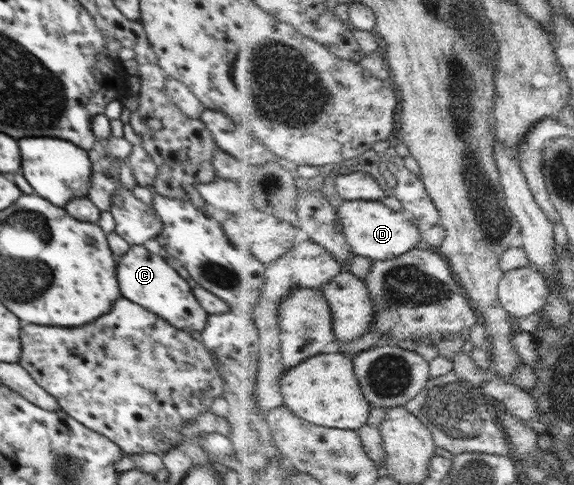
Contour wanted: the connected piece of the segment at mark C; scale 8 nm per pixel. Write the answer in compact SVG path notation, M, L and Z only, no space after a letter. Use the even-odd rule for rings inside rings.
M130 245L130 249L121 256L117 264L117 280L121 294L140 304L143 308L164 318L175 328L191 333L194 330L202 331L205 328L208 312L195 298L192 288L176 270L174 270L159 254L151 253L143 245Z

